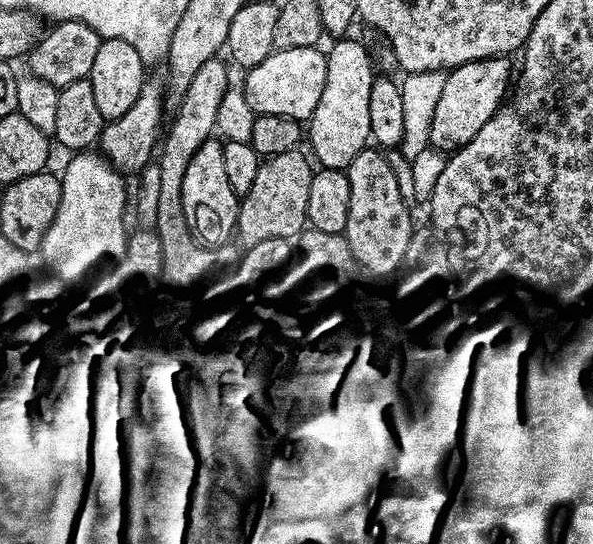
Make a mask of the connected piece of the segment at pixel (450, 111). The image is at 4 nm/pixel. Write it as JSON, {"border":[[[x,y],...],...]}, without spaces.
{"border":[[[493,58],[491,60],[475,60],[474,62],[466,62],[462,66],[451,69],[444,77],[444,85],[442,86],[442,98],[438,98],[431,105],[432,121],[428,124],[428,140],[427,143],[431,147],[445,154],[451,154],[456,149],[469,144],[474,138],[474,134],[478,134],[478,130],[482,130],[482,126],[486,126],[486,122],[490,122],[492,115],[500,109],[501,104],[505,103],[506,97],[510,92],[510,84],[508,88],[508,75],[513,75],[514,68],[507,64],[507,59]]]}

